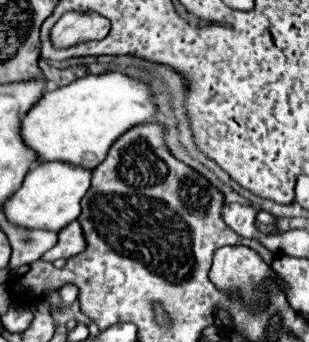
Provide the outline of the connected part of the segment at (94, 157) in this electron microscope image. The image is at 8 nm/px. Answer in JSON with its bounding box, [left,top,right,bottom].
[22,70,156,168]

